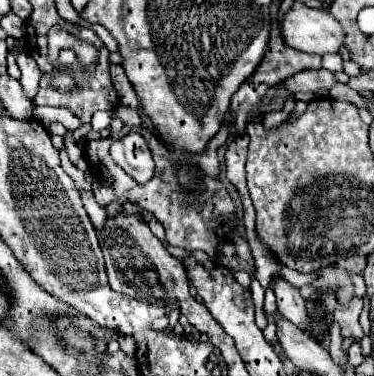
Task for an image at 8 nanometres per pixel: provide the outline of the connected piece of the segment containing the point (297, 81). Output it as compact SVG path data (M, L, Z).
M301 71L289 79L285 79L285 87L289 91L311 91L311 93L321 93L321 91L331 91L335 87L337 79L335 73L331 71Z

